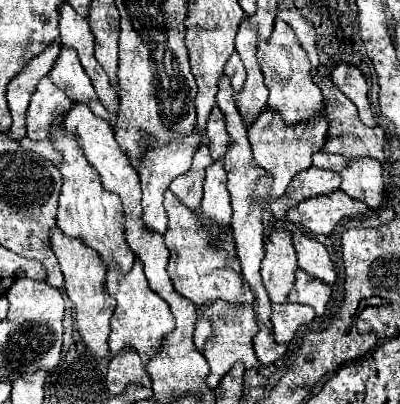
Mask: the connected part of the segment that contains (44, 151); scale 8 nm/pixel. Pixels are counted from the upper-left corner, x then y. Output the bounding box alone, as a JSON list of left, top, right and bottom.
[20,138,62,166]

